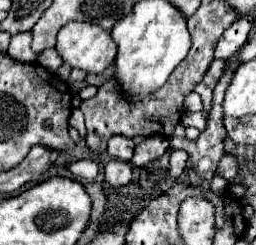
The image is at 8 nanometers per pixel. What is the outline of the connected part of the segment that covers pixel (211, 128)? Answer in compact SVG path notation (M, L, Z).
M228 66L225 69L220 82L214 88L214 100L212 100L212 116L208 120L208 126L204 132L200 132L200 136L190 142L184 134L184 130L180 128L180 124L176 126L172 138L170 138L170 146L172 148L182 148L190 154L193 163L193 170L202 180L212 180L214 172L218 166L218 160L224 156L224 138L226 138L226 130L222 124L222 100L224 100L224 92L230 84L230 80L238 66Z

